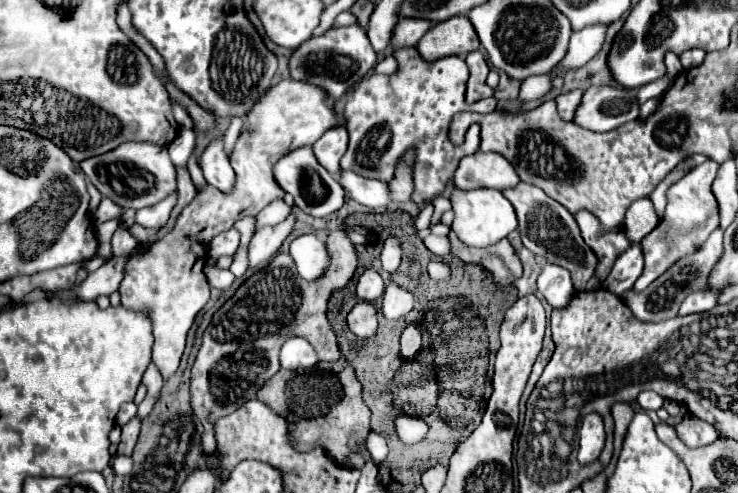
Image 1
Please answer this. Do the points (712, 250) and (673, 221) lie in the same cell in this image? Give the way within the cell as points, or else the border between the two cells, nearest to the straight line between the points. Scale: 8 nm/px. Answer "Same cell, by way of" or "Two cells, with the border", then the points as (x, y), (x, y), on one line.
Two cells, with the border (658, 278), (664, 272), (667, 272), (671, 265), (676, 264), (678, 260), (697, 252), (708, 241), (710, 234), (713, 234), (714, 230), (720, 227)

